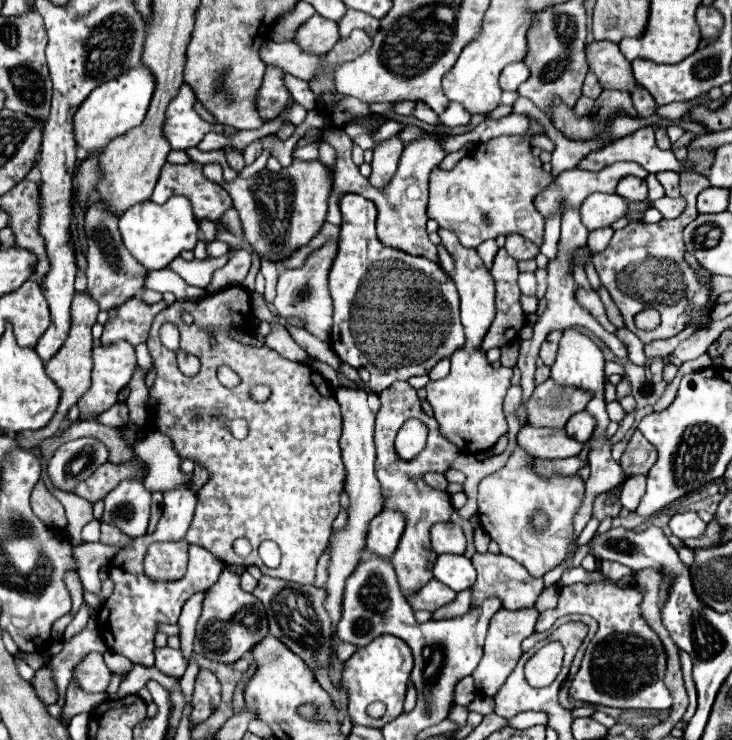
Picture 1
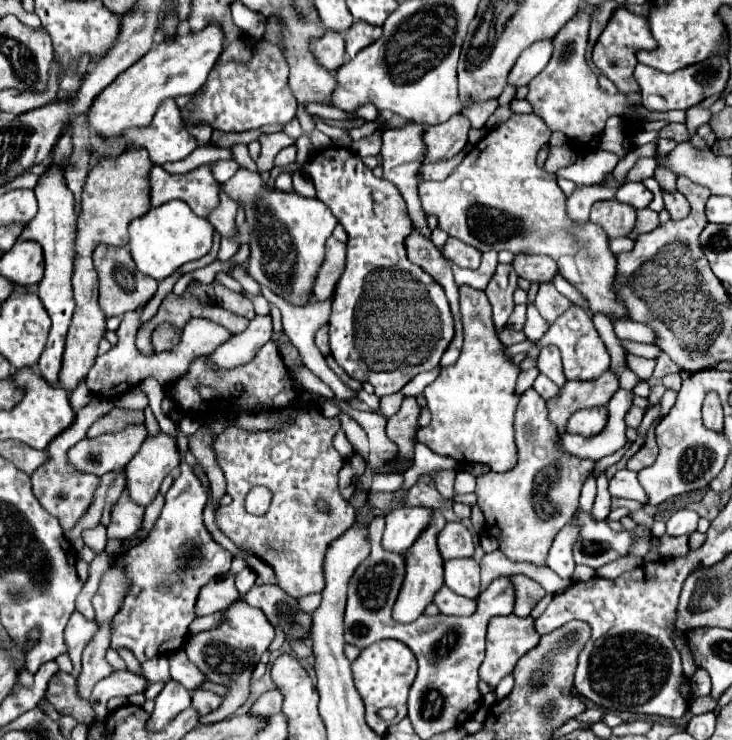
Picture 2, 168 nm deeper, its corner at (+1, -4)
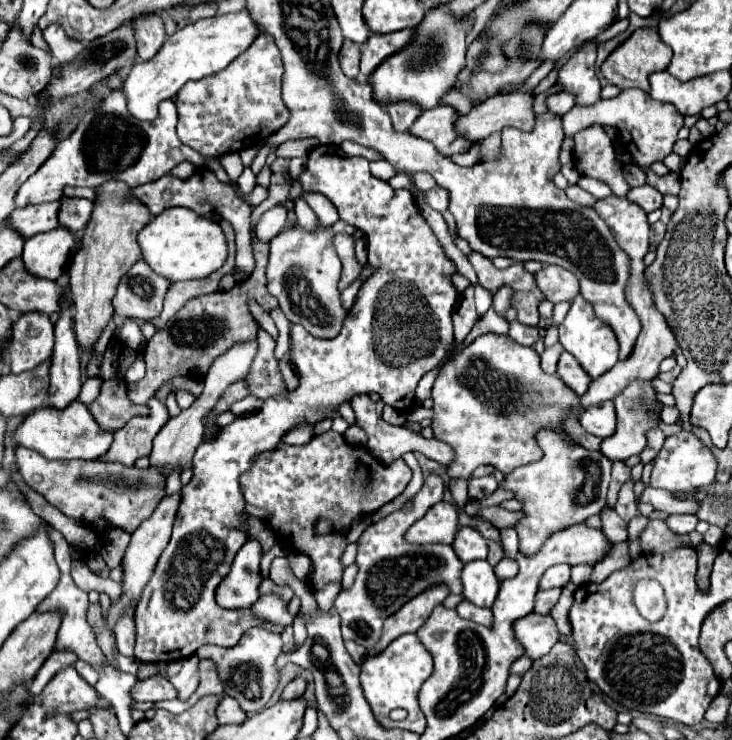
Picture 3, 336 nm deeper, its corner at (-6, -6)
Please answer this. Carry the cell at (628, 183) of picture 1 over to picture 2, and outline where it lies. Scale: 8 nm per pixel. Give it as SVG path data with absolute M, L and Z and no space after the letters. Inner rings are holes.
M627 182L617 190L615 198L619 202L631 204L633 208L647 208L649 202L653 200L653 194L641 182Z

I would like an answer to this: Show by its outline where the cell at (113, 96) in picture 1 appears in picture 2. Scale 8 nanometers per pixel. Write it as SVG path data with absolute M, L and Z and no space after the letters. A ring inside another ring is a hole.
M209 24L199 32L177 32L177 36L155 44L141 60L129 66L87 112L89 128L101 136L119 136L127 128L149 126L157 104L165 98L177 98L181 94L193 94L207 80L207 74L217 64L225 48L225 34L217 24Z

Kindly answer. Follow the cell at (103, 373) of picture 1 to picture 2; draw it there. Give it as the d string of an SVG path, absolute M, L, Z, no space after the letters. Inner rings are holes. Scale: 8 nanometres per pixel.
M141 310L125 314L121 320L121 326L117 330L117 336L119 336L117 346L113 346L107 354L97 356L93 368L87 374L87 386L93 394L103 396L103 398L115 398L115 396L121 396L121 394L133 390L135 386L139 386L149 376L155 378L161 386L169 386L171 382L175 382L177 378L181 378L183 374L189 372L189 366L193 360L207 356L209 352L213 352L213 348L217 348L219 344L229 340L229 334L225 332L225 328L221 328L219 324L213 324L211 320L197 318L197 320L191 320L187 324L187 328L183 330L181 342L173 350L145 356L135 346L135 334L139 330L139 314L141 314Z

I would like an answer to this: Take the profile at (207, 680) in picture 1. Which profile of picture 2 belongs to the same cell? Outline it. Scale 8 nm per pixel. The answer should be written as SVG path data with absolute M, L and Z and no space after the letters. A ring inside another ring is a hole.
M199 688L197 692L193 692L191 698L193 698L193 708L197 708L197 712L199 712L201 716L205 716L205 714L217 710L217 708L221 706L221 700L223 700L223 698L217 696L215 692L201 690L201 688Z

